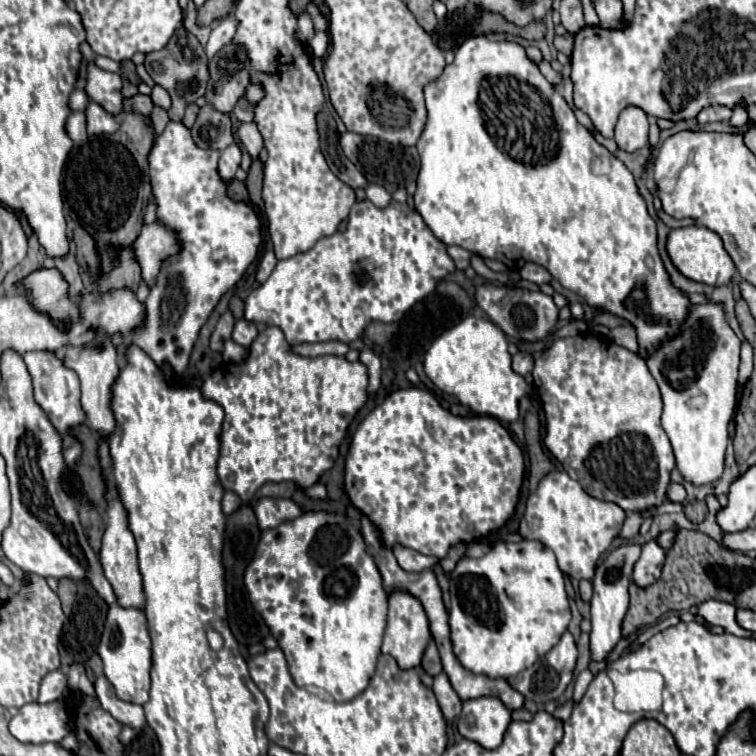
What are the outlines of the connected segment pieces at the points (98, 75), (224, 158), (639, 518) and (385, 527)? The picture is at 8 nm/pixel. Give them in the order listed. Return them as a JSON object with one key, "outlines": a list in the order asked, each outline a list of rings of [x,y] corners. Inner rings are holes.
{"outlines":[[[[87,41],[81,43],[79,47],[83,61],[87,63],[87,85],[85,85],[85,93],[89,95],[91,101],[103,105],[103,109],[107,109],[113,115],[119,115],[119,105],[123,101],[121,95],[121,77],[117,73],[109,73],[103,71],[95,65],[93,61],[93,49],[87,45]]],[[[235,143],[221,151],[221,157],[219,157],[219,175],[221,175],[221,179],[225,183],[235,179],[235,171],[239,169],[239,163],[241,163],[241,151],[239,151],[239,147]]],[[[633,511],[631,515],[627,515],[625,525],[623,525],[623,529],[621,529],[621,537],[631,539],[633,535],[637,535],[643,521],[645,521],[645,519],[643,519],[643,511]]],[[[409,387],[409,389],[399,389],[395,393],[391,393],[381,405],[377,405],[357,427],[351,445],[349,445],[349,455],[345,459],[345,491],[351,499],[351,503],[361,509],[379,529],[383,545],[391,547],[393,543],[401,543],[405,547],[411,547],[423,555],[433,555],[437,559],[445,557],[449,547],[465,541],[479,541],[485,535],[489,535],[491,531],[497,531],[499,527],[503,527],[507,523],[507,519],[513,515],[517,499],[519,499],[519,489],[523,483],[523,473],[525,473],[525,459],[523,459],[523,451],[519,449],[519,445],[511,439],[509,431],[493,417],[487,415],[471,415],[471,417],[455,417],[449,411],[445,411],[437,399],[433,397],[433,393],[425,391],[425,389],[417,389],[417,387]]]]}

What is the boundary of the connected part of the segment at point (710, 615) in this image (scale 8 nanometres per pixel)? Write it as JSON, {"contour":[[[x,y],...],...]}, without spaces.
{"contour":[[[705,601],[697,607],[697,613],[711,625],[719,625],[723,627],[727,633],[737,635],[737,637],[749,637],[751,633],[747,633],[745,629],[741,629],[735,621],[735,607],[731,603],[723,603],[723,601]]]}

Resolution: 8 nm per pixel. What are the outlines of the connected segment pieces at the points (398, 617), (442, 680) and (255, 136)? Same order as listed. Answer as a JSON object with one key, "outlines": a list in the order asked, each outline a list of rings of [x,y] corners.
{"outlines":[[[[391,591],[391,595],[389,595],[389,617],[387,617],[385,639],[383,639],[381,651],[395,657],[403,669],[409,669],[409,667],[417,667],[421,663],[421,655],[423,655],[429,639],[431,639],[429,621],[427,621],[427,615],[423,611],[421,601],[407,591]]],[[[439,673],[433,681],[433,693],[441,705],[441,711],[445,715],[445,719],[455,719],[461,713],[461,699],[459,695],[453,691],[449,677],[445,673]]],[[[241,123],[239,125],[239,139],[245,145],[245,149],[249,151],[249,155],[253,159],[257,159],[259,151],[263,149],[263,139],[261,139],[261,133],[257,131],[255,123]]]]}

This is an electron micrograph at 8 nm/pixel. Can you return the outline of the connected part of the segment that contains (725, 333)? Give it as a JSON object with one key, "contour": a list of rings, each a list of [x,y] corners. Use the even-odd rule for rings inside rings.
{"contour":[[[691,303],[677,335],[645,357],[663,397],[661,425],[671,439],[677,469],[693,485],[717,481],[723,473],[727,425],[737,403],[737,369],[741,339],[729,327],[723,303]]]}

